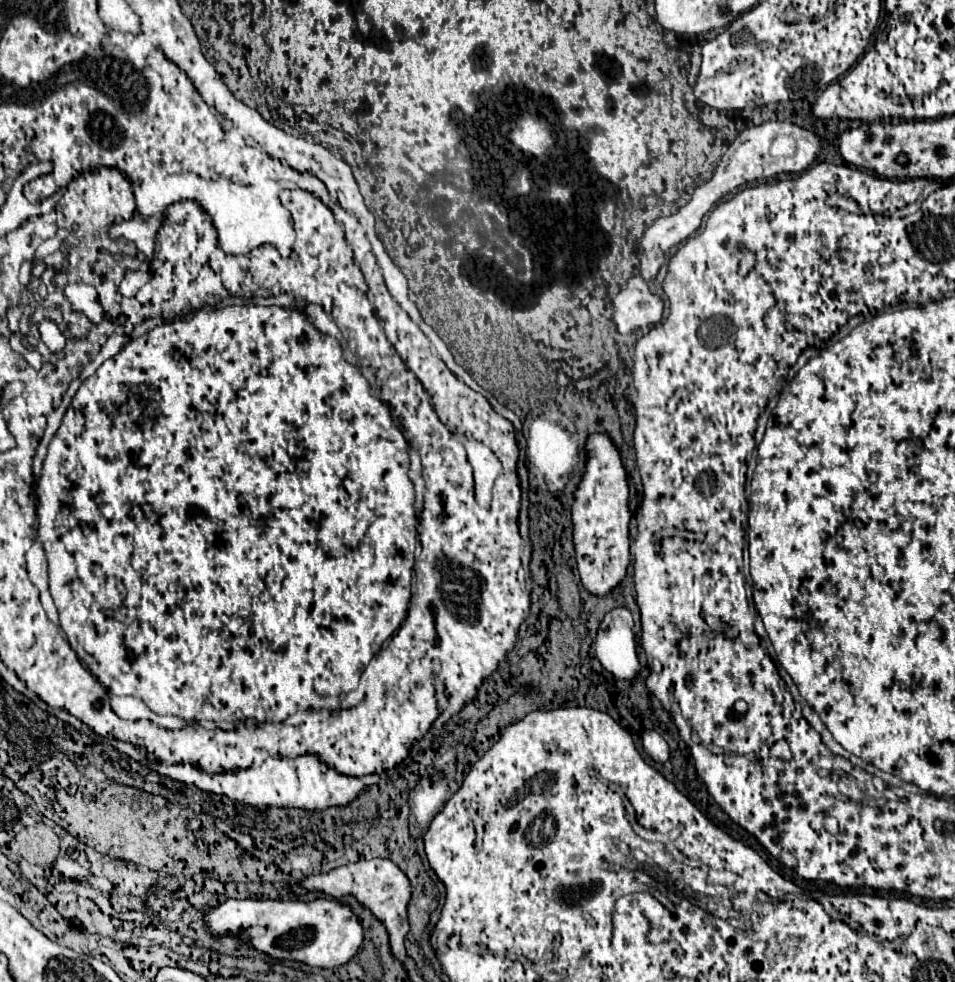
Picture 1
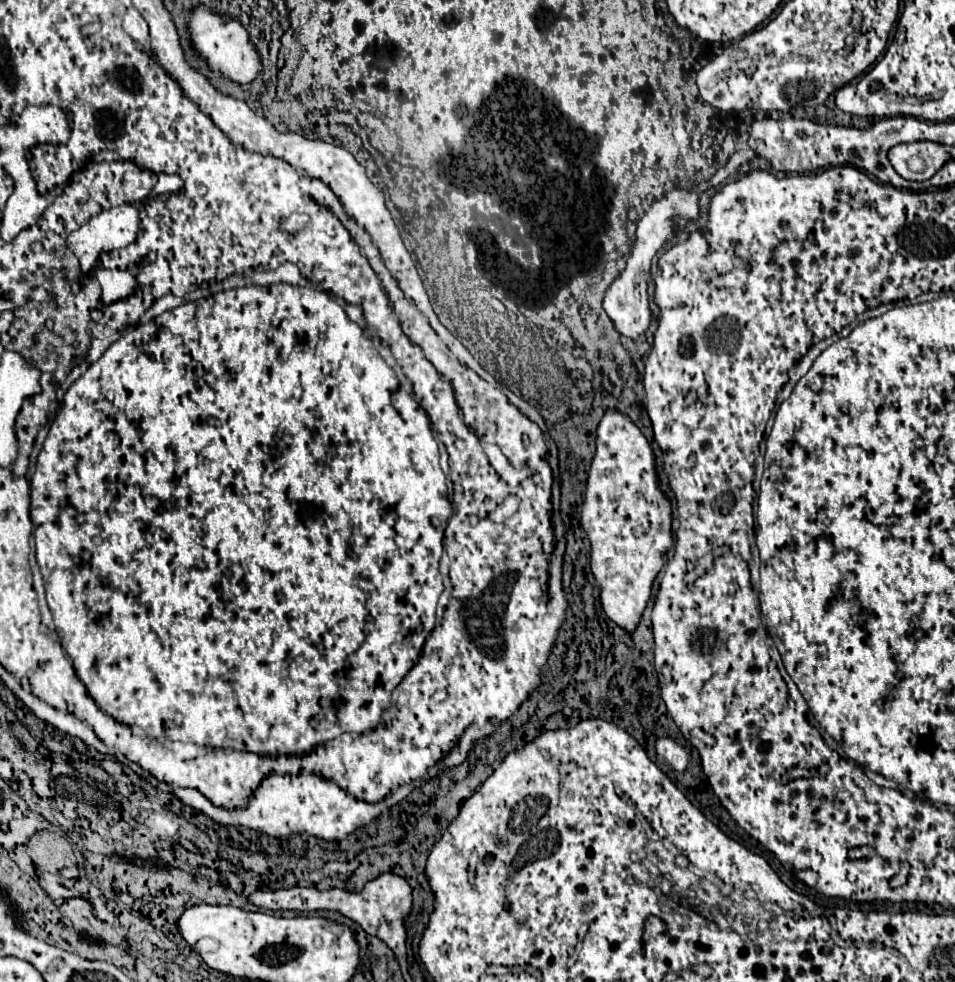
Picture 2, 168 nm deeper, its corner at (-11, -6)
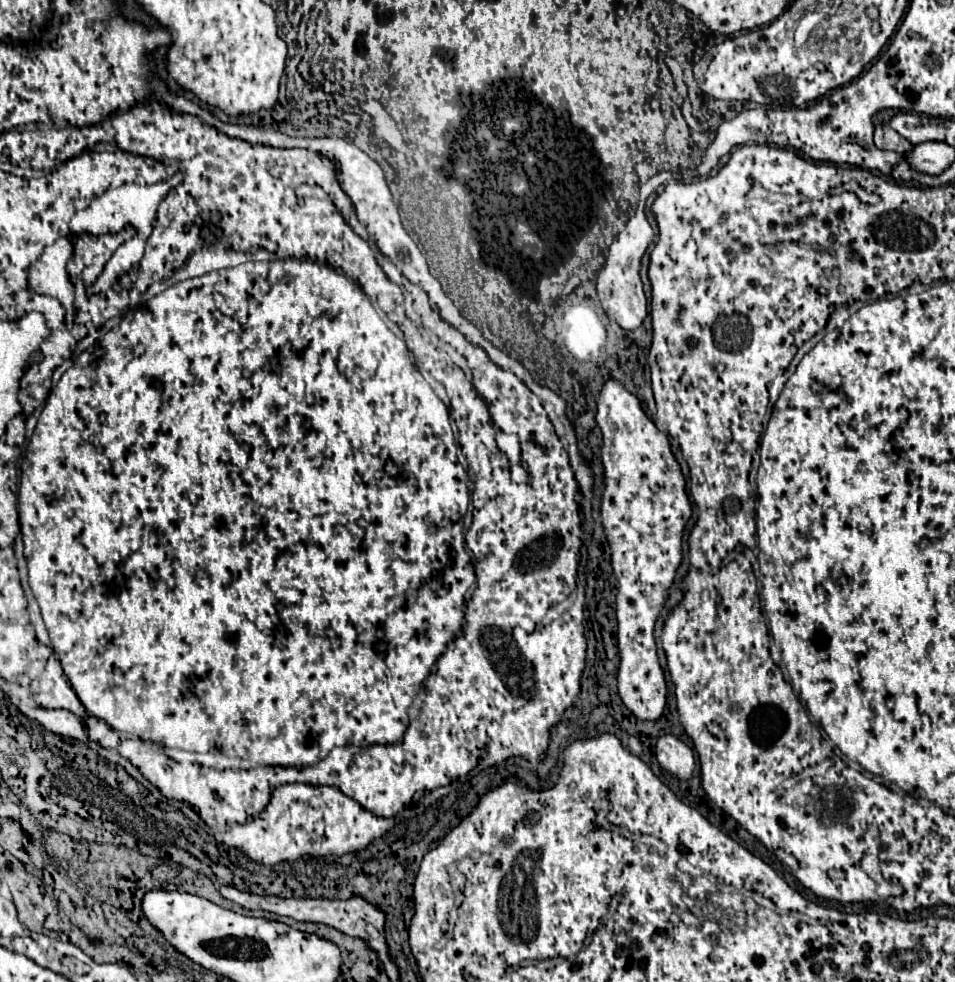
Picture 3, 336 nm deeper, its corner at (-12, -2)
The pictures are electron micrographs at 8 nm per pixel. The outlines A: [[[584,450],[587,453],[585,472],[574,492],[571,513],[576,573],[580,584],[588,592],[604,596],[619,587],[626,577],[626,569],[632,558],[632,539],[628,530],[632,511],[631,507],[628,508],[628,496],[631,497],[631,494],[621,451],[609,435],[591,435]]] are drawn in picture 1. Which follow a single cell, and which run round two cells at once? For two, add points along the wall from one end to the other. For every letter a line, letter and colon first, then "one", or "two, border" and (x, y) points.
A: one

